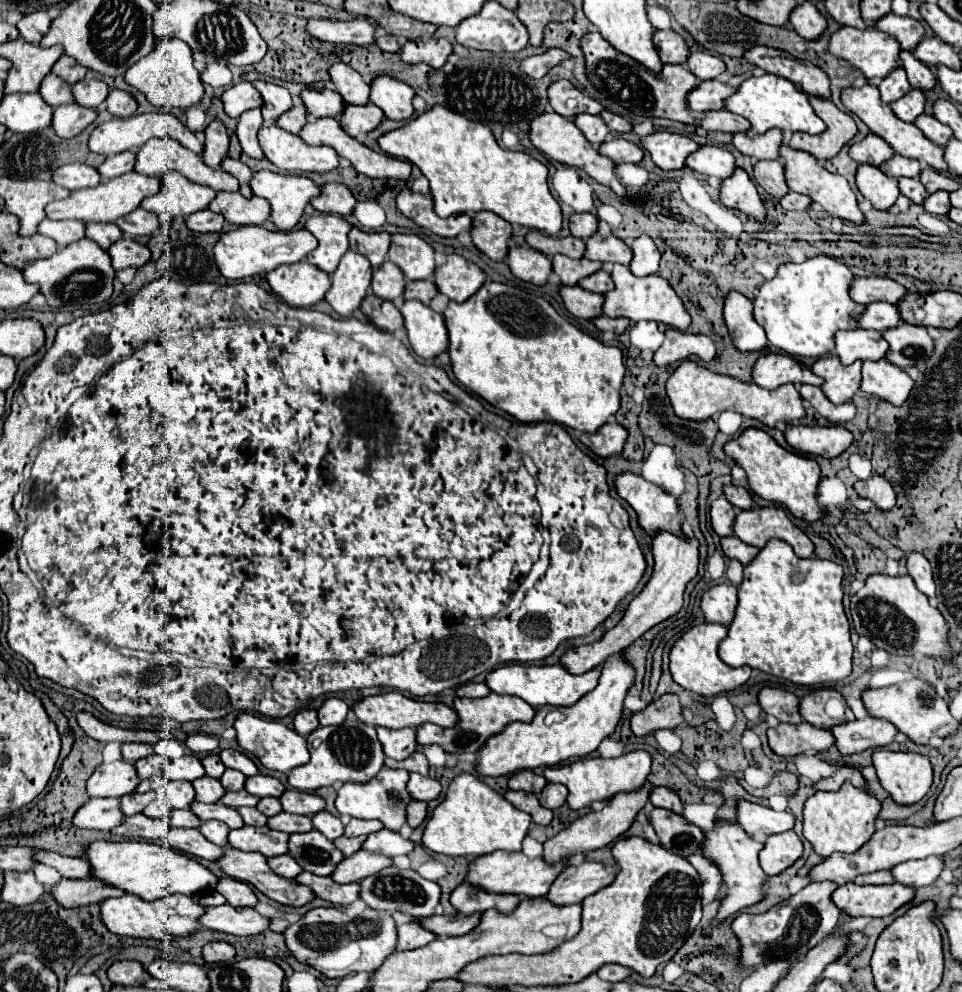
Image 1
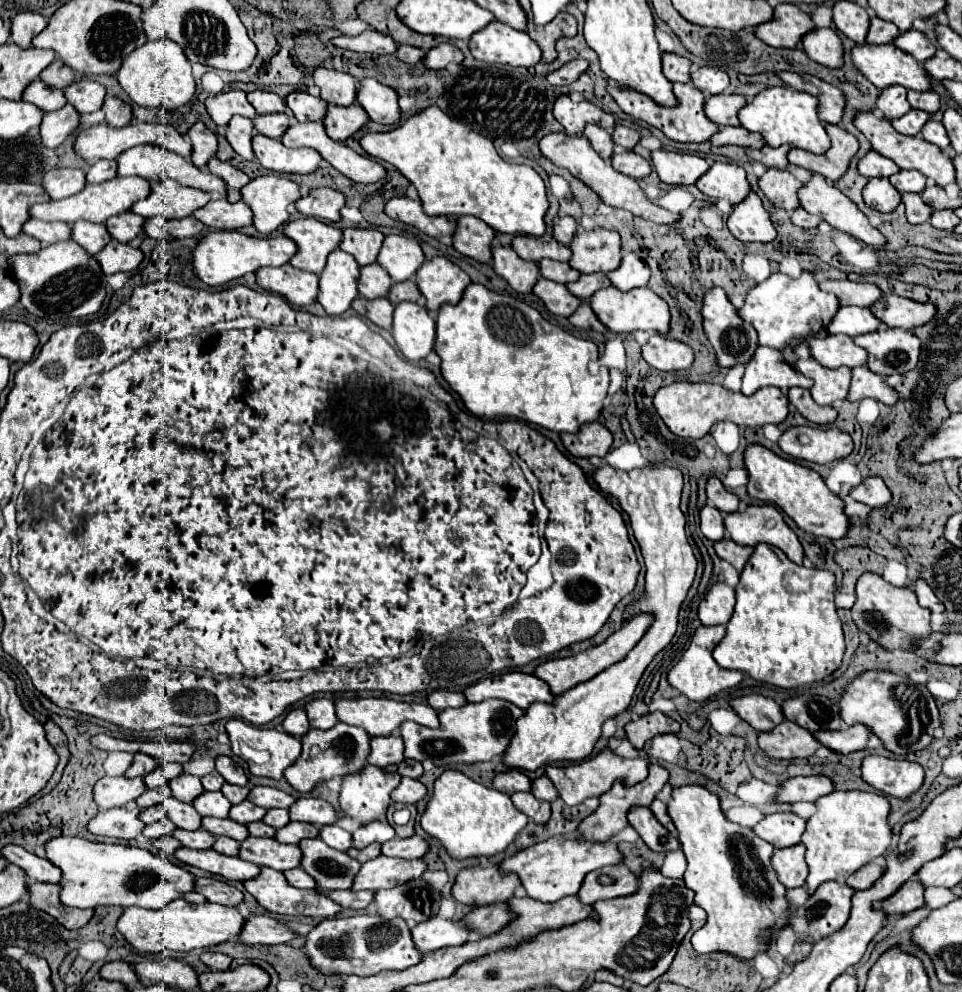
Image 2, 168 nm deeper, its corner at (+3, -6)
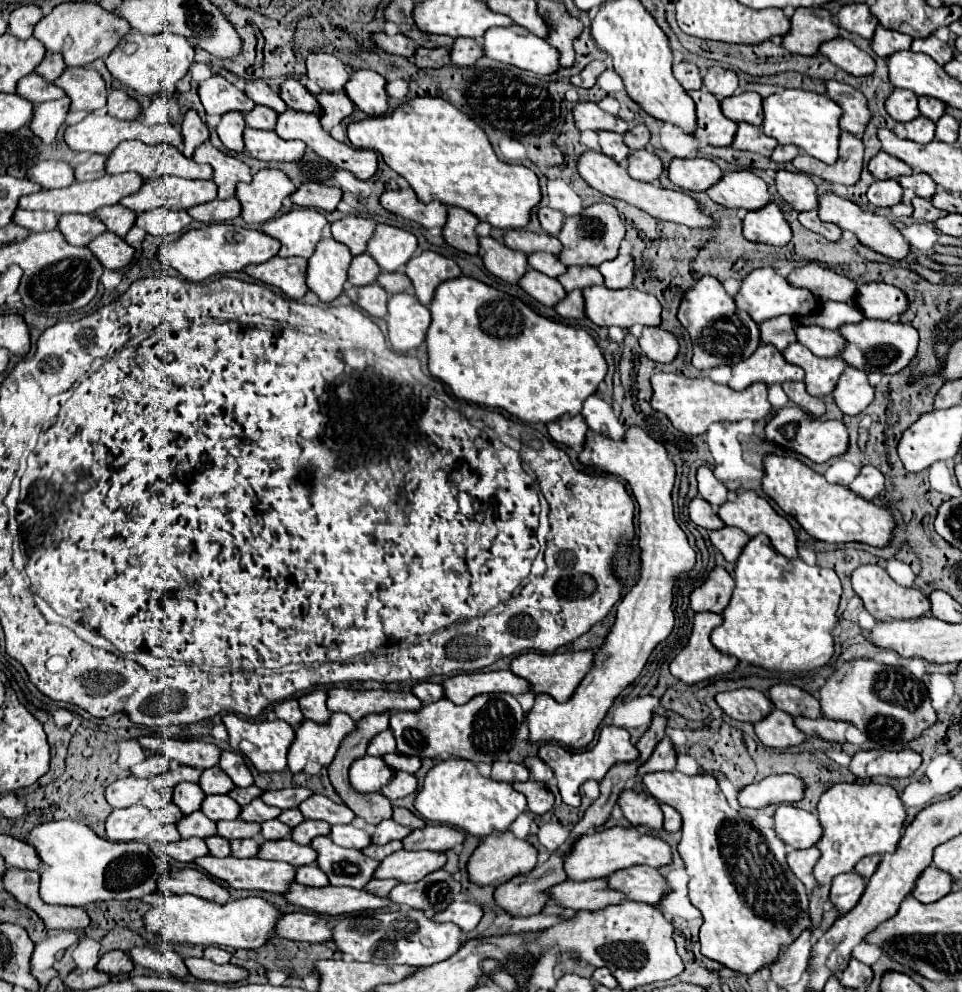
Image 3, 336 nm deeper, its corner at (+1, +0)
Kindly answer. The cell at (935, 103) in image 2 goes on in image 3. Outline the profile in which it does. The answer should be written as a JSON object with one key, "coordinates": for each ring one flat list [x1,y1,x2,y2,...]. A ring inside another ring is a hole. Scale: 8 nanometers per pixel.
{"coordinates":[[920,97,918,99,918,105,920,105,920,111,922,115,926,115,928,119,932,121,938,121,944,113,944,103,938,101,938,99,930,99,930,97]]}

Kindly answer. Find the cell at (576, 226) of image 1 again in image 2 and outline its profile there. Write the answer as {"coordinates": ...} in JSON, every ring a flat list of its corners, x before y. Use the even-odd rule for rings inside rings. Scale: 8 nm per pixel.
{"coordinates":[[556,217,552,221,552,235,562,245,570,245,576,229,578,229,578,223,574,217]]}

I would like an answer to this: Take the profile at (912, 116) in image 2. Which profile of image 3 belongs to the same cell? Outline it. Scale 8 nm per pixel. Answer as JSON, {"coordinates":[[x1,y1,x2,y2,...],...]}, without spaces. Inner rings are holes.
{"coordinates":[[920,115,920,117,916,117,916,119,912,119,912,121,908,121,906,125,906,133,908,133,908,139,912,139,912,141,916,141,916,143,930,143,932,139,934,139,934,121,930,121,928,117,924,117,924,115]]}

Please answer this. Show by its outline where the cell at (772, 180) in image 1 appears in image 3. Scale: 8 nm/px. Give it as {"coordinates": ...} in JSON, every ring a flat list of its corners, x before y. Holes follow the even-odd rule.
{"coordinates":[[776,171,774,177,776,191,782,199,796,211,810,211,818,207,816,185,806,173,792,173,792,171]]}

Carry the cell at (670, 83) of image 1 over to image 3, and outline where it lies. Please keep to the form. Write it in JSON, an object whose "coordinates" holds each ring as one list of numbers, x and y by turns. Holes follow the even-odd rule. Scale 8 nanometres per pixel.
{"coordinates":[[690,91,688,93,696,103,696,129,692,137,708,145,730,145,734,139,736,123,726,119,720,111,720,103,708,91]]}

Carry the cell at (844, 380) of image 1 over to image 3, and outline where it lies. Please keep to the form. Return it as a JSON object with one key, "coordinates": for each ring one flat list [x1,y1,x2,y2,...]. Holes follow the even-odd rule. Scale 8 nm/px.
{"coordinates":[[802,343,788,345,782,355,786,361,790,361,792,365,798,365,806,371,804,383,806,383,808,393,814,397,832,395,832,391,846,367,846,361,842,361,840,357,834,357,834,359,816,357]]}

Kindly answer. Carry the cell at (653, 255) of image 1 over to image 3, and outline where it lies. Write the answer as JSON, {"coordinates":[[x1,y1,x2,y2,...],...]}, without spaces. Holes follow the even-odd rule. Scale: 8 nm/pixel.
{"coordinates":[[618,255,612,261,602,263,600,273,604,275,604,285,610,289,626,289,634,281,634,259,630,255]]}

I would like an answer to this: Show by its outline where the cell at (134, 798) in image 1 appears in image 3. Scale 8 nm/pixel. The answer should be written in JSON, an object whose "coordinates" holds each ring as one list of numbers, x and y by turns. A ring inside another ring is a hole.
{"coordinates":[[168,803,166,807,158,809,154,815,156,815,162,823,176,823,176,821,182,817,182,811,176,807,176,803]]}

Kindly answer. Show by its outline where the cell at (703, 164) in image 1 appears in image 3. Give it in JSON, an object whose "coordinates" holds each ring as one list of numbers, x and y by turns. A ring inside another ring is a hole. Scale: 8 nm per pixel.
{"coordinates":[[728,171,706,189,706,195,724,207,744,207,748,211,764,207,770,201,766,183,752,171]]}

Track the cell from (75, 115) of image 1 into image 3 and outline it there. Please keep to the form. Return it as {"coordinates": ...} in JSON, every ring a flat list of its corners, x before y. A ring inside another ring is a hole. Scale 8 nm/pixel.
{"coordinates":[[62,97,58,101,46,101,42,105,36,105,34,119,30,121,30,129,44,143,52,143,56,139,56,131,64,123,68,111,70,111,70,97]]}

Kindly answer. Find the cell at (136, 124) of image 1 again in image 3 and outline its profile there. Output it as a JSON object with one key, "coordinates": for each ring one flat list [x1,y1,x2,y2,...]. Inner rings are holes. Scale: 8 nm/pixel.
{"coordinates":[[90,113,86,119,82,119,80,123,76,125,70,125,66,129,66,135,64,135,66,143,70,149,74,151,88,151,88,153,100,153,100,155,110,155,122,141,126,139,138,139,142,143,148,143,148,145,158,145,158,143,170,143,178,149,182,149,182,133,170,125,170,123,164,123,164,125,146,125,144,121,140,119,134,119,134,121,120,121,120,119,114,119,110,115,94,115]]}

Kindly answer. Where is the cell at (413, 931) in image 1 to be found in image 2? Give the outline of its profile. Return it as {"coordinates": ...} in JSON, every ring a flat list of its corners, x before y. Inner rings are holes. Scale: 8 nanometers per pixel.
{"coordinates":[[432,917,412,929,416,947,422,953,430,953,448,945,464,945,468,941,468,927,464,921,452,921,444,917]]}

